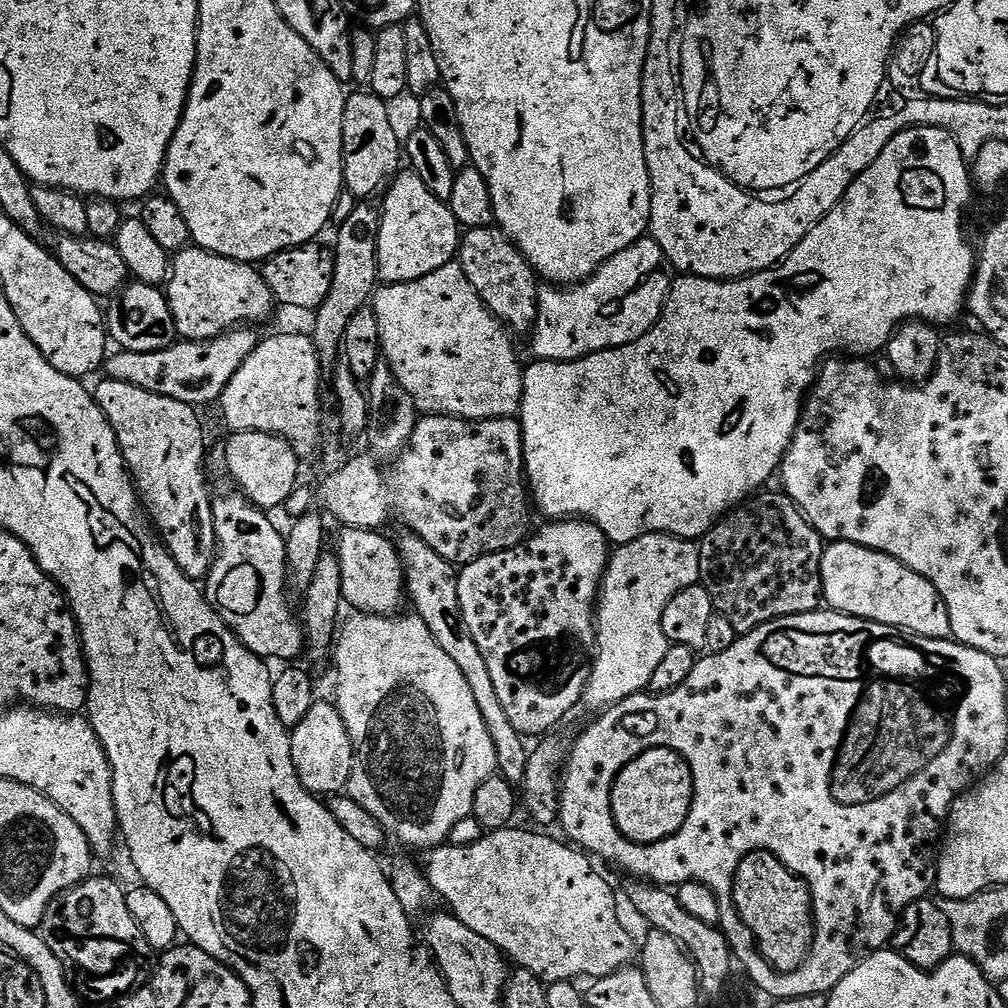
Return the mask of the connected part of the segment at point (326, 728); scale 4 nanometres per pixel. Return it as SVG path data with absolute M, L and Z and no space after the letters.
M313 703L312 709L290 732L290 754L294 762L294 770L298 774L298 782L305 790L317 798L331 798L343 793L348 786L348 775L352 765L352 743L348 740L348 731L340 718L335 703Z

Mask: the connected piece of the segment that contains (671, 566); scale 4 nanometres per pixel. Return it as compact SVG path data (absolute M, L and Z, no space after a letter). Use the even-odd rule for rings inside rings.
M652 532L634 542L619 545L609 555L598 585L598 603L594 608L596 661L592 677L586 680L586 696L599 706L611 706L627 696L643 693L658 662L666 654L669 642L660 623L664 607L683 588L700 579L700 553L691 540Z

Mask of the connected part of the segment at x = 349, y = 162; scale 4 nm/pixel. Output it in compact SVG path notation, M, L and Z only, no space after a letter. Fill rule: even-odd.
M356 90L344 101L344 113L342 114L342 174L344 175L345 189L356 198L372 198L376 191L379 193L396 175L402 164L402 140L396 137L392 129L392 116L388 113L389 105L379 96L373 96L371 91Z

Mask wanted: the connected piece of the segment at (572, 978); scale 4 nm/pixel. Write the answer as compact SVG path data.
M505 826L489 831L487 834L481 835L478 842L468 846L458 846L445 842L431 849L425 855L428 857L425 858L424 864L422 863L424 879L428 881L429 889L435 895L437 892L449 904L445 905L450 909L452 915L456 916L466 926L470 926L470 930L474 930L474 934L482 934L482 938L486 938L486 942L490 942L500 949L515 967L530 970L539 980L545 982L576 982L579 981L579 976L592 976L591 978L609 976L617 972L619 968L631 965L634 960L632 936L616 921L616 896L612 893L611 886L596 873L595 866L591 864L593 861L581 849L563 839L560 839L561 841L555 840L552 836L539 836L536 832L527 832L524 828L512 827Z

